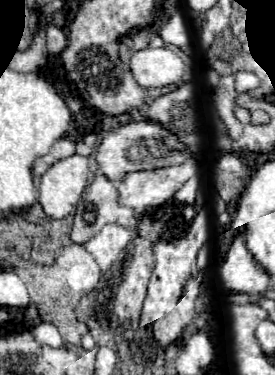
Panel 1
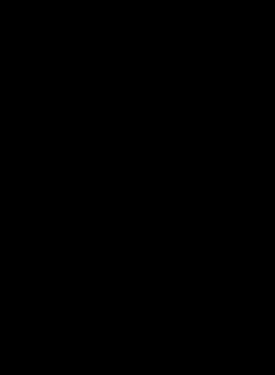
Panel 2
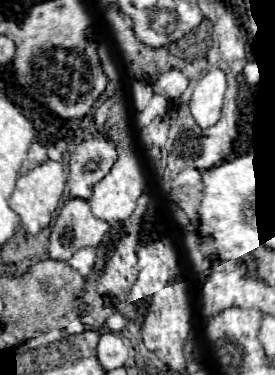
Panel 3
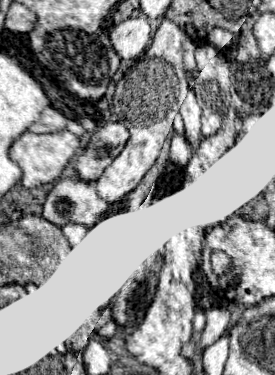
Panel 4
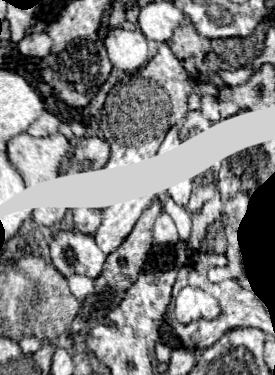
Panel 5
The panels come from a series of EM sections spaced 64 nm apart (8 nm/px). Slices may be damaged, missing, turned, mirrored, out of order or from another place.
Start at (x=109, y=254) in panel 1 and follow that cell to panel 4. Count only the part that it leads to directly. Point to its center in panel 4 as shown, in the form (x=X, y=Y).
(x=76, y=234)

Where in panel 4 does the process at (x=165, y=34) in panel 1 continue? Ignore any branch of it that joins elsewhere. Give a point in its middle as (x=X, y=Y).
(x=156, y=0)

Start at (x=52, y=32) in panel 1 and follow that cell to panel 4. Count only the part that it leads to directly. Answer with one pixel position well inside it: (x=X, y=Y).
(x=19, y=20)

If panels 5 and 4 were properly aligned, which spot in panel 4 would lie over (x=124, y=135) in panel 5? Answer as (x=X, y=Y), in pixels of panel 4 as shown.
(x=137, y=115)

